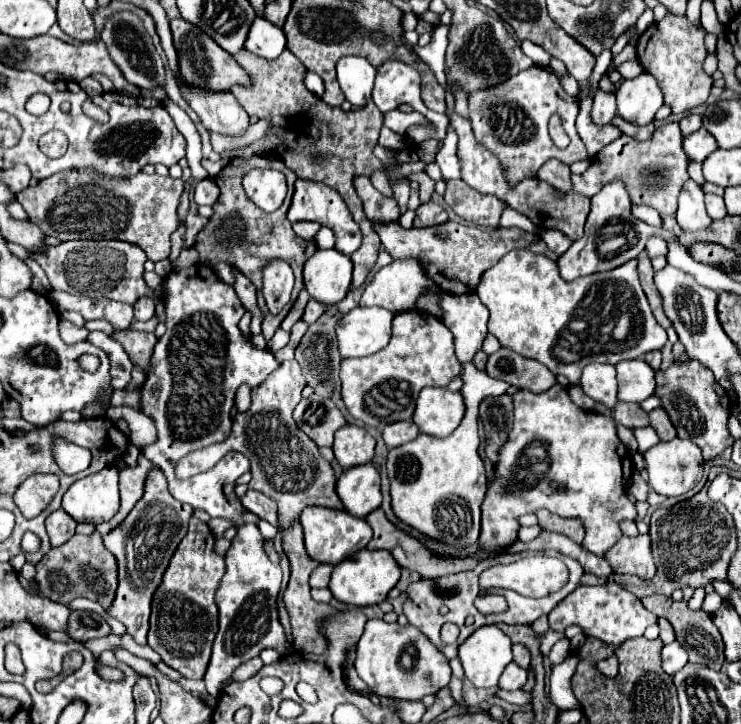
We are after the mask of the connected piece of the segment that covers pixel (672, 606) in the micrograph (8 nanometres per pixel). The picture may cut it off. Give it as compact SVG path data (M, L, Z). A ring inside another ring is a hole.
M660 594L642 598L642 604L644 604L650 612L654 612L656 616L666 618L666 620L674 626L674 630L676 630L676 640L678 640L678 642L682 644L682 648L688 652L690 662L706 664L708 668L720 670L720 666L722 666L722 662L724 662L724 644L722 644L722 636L720 636L718 628L714 626L710 614L706 614L704 610L690 610L690 608L688 608L688 600L674 602L674 600L670 600L670 598L660 596Z

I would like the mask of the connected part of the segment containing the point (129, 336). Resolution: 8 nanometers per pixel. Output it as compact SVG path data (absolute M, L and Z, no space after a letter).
M116 330L110 336L112 340L120 342L130 356L132 364L138 366L144 374L150 370L150 360L154 352L154 332L138 332L138 330Z

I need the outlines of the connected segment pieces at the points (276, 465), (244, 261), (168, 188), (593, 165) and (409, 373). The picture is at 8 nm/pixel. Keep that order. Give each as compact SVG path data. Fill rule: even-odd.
M296 360L280 364L260 386L252 388L252 404L244 414L234 416L232 434L220 442L206 448L198 448L186 454L176 464L178 480L192 478L194 474L210 470L228 450L242 452L252 464L252 488L270 496L278 504L278 524L280 528L290 528L292 522L300 518L300 512L306 506L330 506L342 508L342 502L336 494L336 478L330 462L326 462L318 446L294 426L292 410L300 402L300 392L306 386L304 376Z
M254 156L254 158L234 158L230 160L220 174L216 176L216 184L220 186L220 198L218 198L218 206L214 206L214 216L210 218L210 222L204 226L204 230L198 234L196 240L196 250L200 252L200 262L206 266L216 266L218 262L228 262L234 268L238 268L240 272L244 272L254 284L262 284L262 266L266 260L270 258L282 258L286 260L296 276L296 284L294 284L294 294L292 294L292 302L298 298L302 286L302 266L304 262L314 254L316 246L312 244L312 248L308 248L306 240L300 240L298 236L294 236L292 224L286 220L286 212L290 206L290 198L294 194L294 182L298 180L298 176L284 166L282 160L278 158L264 158L264 156ZM250 168L278 168L280 172L286 174L288 180L288 196L284 200L284 204L276 210L276 212L264 212L260 210L254 202L248 200L244 188L242 188L242 176L250 170Z
M66 170L36 186L24 188L18 194L18 202L26 210L30 222L38 224L46 236L60 240L124 240L138 244L150 260L158 262L170 254L170 234L178 228L176 208L182 190L182 180L172 180L170 176L162 178L158 174L148 176L138 172L138 176L122 180L98 176L96 172Z
M666 122L658 126L650 140L638 142L630 136L620 136L608 146L604 146L590 162L584 174L572 174L574 192L584 196L594 196L602 186L620 180L632 204L644 204L654 208L660 216L676 214L676 198L688 180L688 156L682 150L682 134L678 122Z
M408 310L394 316L392 338L386 348L366 358L342 360L342 400L356 420L382 430L386 424L412 420L420 390L424 386L448 386L458 372L460 364L454 354L454 336L448 326L432 314Z

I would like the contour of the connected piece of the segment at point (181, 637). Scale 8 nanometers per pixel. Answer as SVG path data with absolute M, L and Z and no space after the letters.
M192 518L188 534L178 544L160 586L152 596L148 646L162 656L164 664L178 670L188 680L204 678L212 654L212 642L218 632L218 608L214 604L214 592L224 576L224 558L214 554L212 546L214 536L210 528Z

